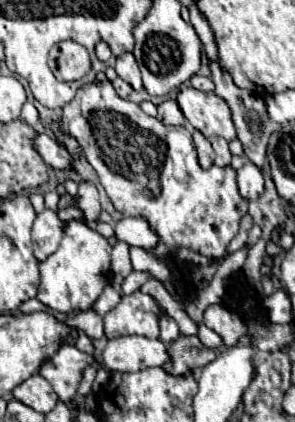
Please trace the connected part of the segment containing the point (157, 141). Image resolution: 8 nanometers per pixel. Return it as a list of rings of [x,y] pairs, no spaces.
[[[95,81],[91,85],[81,87],[75,99],[63,107],[61,123],[63,123],[63,131],[73,135],[81,143],[87,161],[97,171],[99,181],[105,187],[115,209],[121,215],[147,217],[149,227],[159,237],[159,243],[153,249],[149,249],[149,253],[167,263],[167,267],[171,269],[171,281],[175,283],[177,291],[185,293],[183,283],[193,283],[191,281],[193,269],[187,267],[183,259],[177,257],[179,249],[191,249],[211,259],[221,259],[227,255],[227,245],[239,233],[241,217],[247,215],[247,199],[243,199],[237,191],[235,171],[231,165],[227,167],[213,165],[211,169],[203,171],[193,157],[181,159],[181,161],[171,159],[167,153],[169,145],[165,139],[167,127],[159,119],[145,115],[137,103],[121,99],[115,93],[111,81]]]

